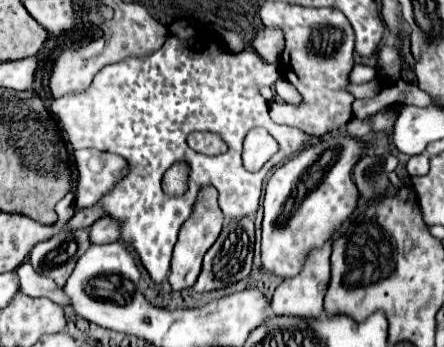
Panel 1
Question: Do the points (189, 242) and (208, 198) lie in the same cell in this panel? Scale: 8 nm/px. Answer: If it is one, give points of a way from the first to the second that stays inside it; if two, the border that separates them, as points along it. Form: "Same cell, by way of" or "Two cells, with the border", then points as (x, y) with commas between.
Same cell, by way of (199, 220)

